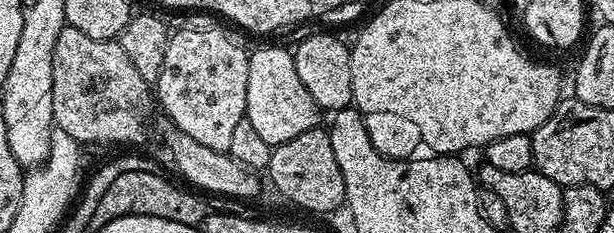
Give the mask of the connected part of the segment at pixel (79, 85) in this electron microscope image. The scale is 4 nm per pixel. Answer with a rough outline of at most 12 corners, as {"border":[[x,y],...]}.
{"border":[[66,25],[55,127],[81,145],[141,143],[155,107],[120,42]]}

